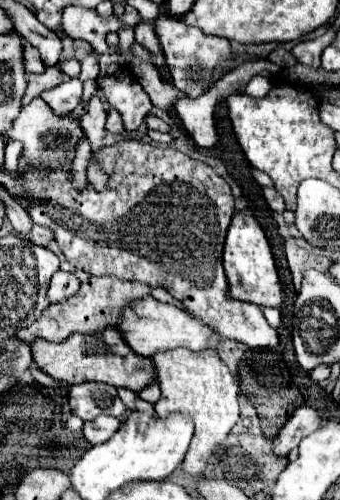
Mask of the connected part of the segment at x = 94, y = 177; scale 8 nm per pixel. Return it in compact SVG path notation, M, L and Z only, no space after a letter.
M97 163L95 167L91 167L91 169L89 169L89 181L95 185L95 189L97 189L97 191L99 191L101 187L105 187L105 179L107 179L107 175L105 175L105 173L101 173L99 163Z

